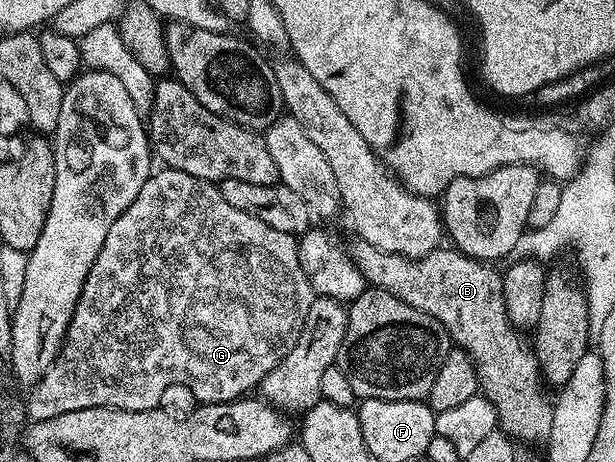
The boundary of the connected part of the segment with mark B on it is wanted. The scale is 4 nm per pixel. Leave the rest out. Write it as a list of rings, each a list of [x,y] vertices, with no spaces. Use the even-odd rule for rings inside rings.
[[[354,238],[352,242],[353,244],[350,242],[347,247],[349,256],[355,261],[359,273],[363,273],[368,286],[383,289],[399,297],[401,301],[407,301],[407,305],[415,305],[415,309],[423,309],[423,313],[435,317],[435,321],[443,325],[450,340],[471,357],[475,365],[480,394],[486,395],[495,405],[500,430],[504,431],[509,438],[516,439],[521,445],[526,445],[525,443],[547,444],[551,437],[553,411],[551,395],[548,395],[550,392],[543,382],[541,366],[530,340],[526,336],[524,339],[521,336],[524,334],[514,327],[507,317],[507,305],[501,280],[502,272],[493,268],[496,266],[480,259],[472,259],[470,255],[465,255],[449,245],[442,245],[421,259],[408,259],[402,255],[387,253],[362,239]]]

